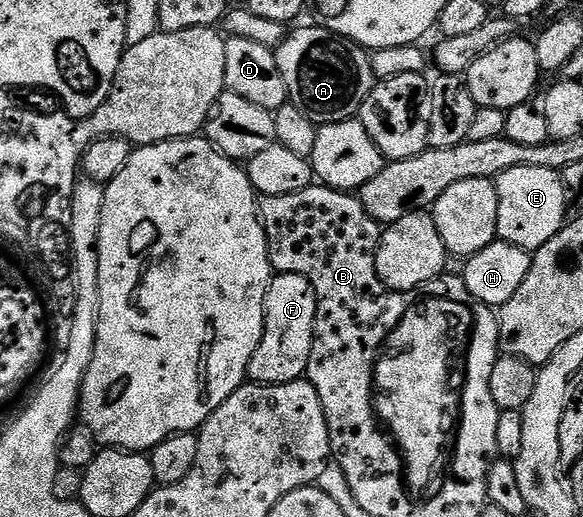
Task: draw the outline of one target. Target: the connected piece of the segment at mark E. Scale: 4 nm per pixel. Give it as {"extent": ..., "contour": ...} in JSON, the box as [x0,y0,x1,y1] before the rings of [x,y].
{"extent":[495,167,567,251],"contour":[[[511,167],[495,178],[499,195],[499,223],[497,236],[500,240],[511,243],[520,249],[535,251],[547,243],[547,239],[555,239],[559,230],[567,224],[567,202],[565,184],[561,181],[558,170],[547,167]]]}

